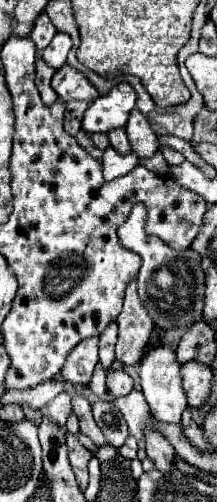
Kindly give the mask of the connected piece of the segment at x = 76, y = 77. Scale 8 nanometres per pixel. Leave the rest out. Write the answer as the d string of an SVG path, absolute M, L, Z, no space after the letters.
M62 65L54 77L52 77L52 89L58 93L60 99L64 101L86 101L92 103L98 97L98 89L90 85L84 73L74 69L72 65Z

